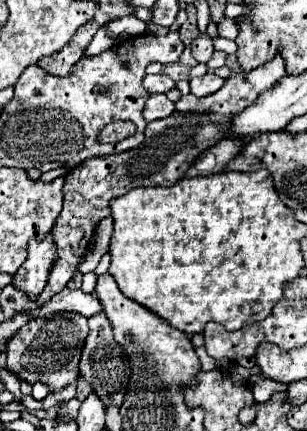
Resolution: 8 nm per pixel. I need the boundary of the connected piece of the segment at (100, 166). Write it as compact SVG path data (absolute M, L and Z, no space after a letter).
M174 113L166 119L158 119L148 123L146 127L146 141L142 147L124 151L118 155L104 155L104 157L92 157L88 159L86 167L80 175L66 175L64 183L64 209L60 217L56 219L56 225L52 229L56 255L58 259L52 265L52 271L48 275L48 285L38 295L38 305L46 303L56 295L60 289L66 287L66 283L72 279L80 257L88 249L92 235L96 231L96 225L100 219L110 215L110 201L128 193L134 187L158 187L158 185L174 185L180 181L186 173L186 169L194 163L194 159L214 143L226 137L230 121L224 121L220 125L214 125L210 121L210 115L200 113Z

